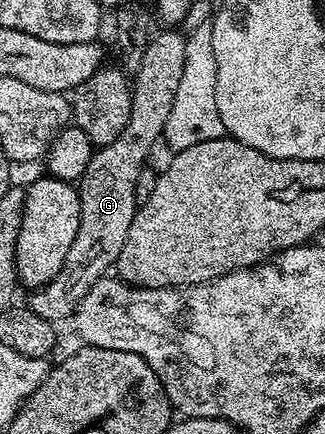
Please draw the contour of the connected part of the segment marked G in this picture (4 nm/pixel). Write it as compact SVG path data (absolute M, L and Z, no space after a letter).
M174 28L159 29L151 38L148 48L144 48L144 60L140 60L140 68L132 76L130 92L132 108L128 116L128 124L124 132L116 136L116 140L95 149L84 176L77 183L80 196L80 228L76 232L76 240L72 240L72 248L68 248L68 256L60 273L46 286L37 287L31 293L34 295L28 299L30 310L36 312L36 316L44 316L44 320L61 324L65 318L66 321L73 319L74 312L78 309L78 301L88 296L92 284L96 284L111 273L120 256L120 248L124 248L124 240L128 240L128 228L132 228L134 213L139 207L136 200L136 180L140 180L144 167L149 163L146 161L149 160L154 145L160 142L166 133L168 116L172 112L172 100L176 100L176 88L180 88L180 76L184 76L187 35L178 33L182 32Z

